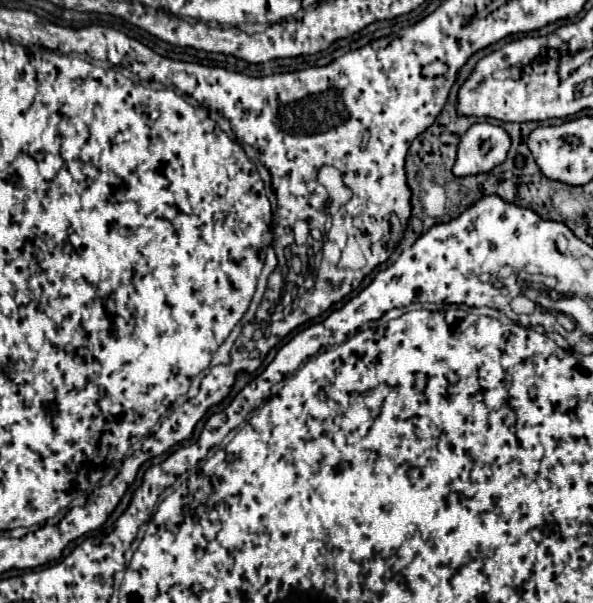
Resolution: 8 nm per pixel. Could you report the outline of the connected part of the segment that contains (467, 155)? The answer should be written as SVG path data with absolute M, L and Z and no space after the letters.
M474 123L458 145L458 157L452 167L456 177L468 175L468 161L480 165L480 173L488 173L488 165L506 161L508 153L508 133L500 125L492 123Z

